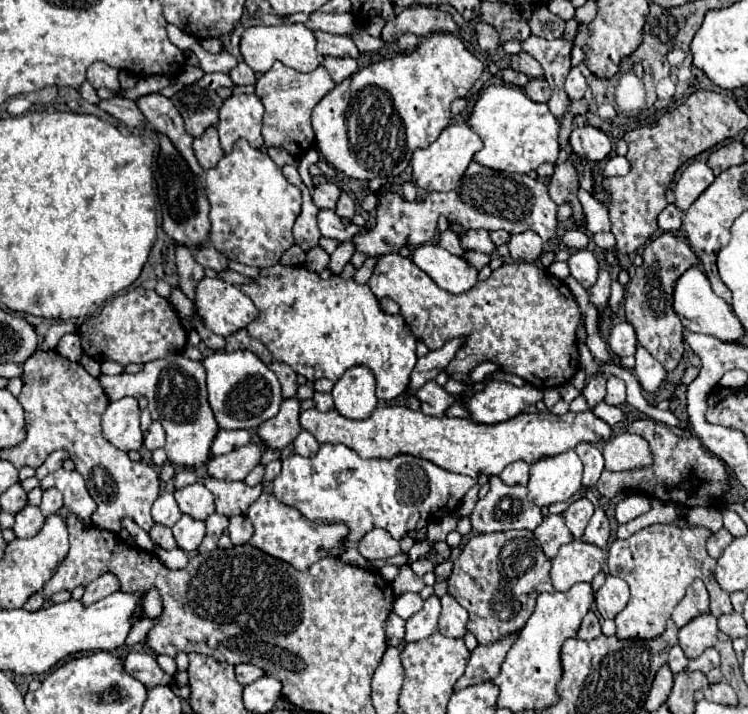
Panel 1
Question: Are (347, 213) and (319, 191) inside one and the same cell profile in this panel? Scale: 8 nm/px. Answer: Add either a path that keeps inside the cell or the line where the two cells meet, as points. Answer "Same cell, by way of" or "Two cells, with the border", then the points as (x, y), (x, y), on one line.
Two cells, with the border (335, 212), (335, 209), (337, 208), (338, 198), (341, 196), (341, 193), (344, 190)

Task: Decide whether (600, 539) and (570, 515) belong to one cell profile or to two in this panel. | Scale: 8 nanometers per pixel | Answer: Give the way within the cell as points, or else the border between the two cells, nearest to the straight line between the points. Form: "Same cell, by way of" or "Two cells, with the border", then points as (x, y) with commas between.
Two cells, with the border (581, 538), (593, 516), (595, 503)

